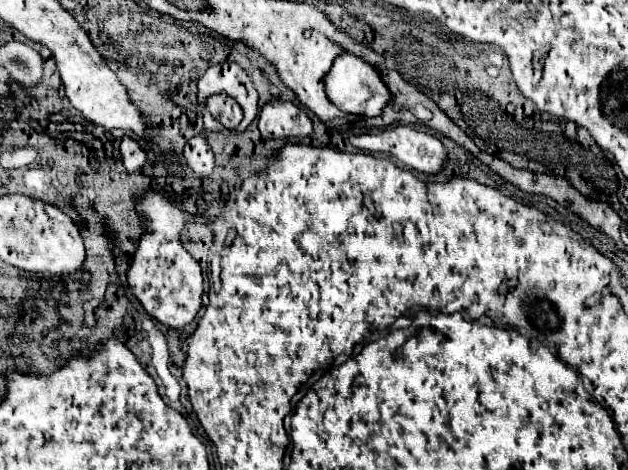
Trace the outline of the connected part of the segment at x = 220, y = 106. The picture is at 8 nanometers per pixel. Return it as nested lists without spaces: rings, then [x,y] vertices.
[[[212,94],[206,98],[206,110],[224,126],[224,128],[236,128],[242,120],[242,114],[238,110],[238,104],[228,98],[228,94]]]

